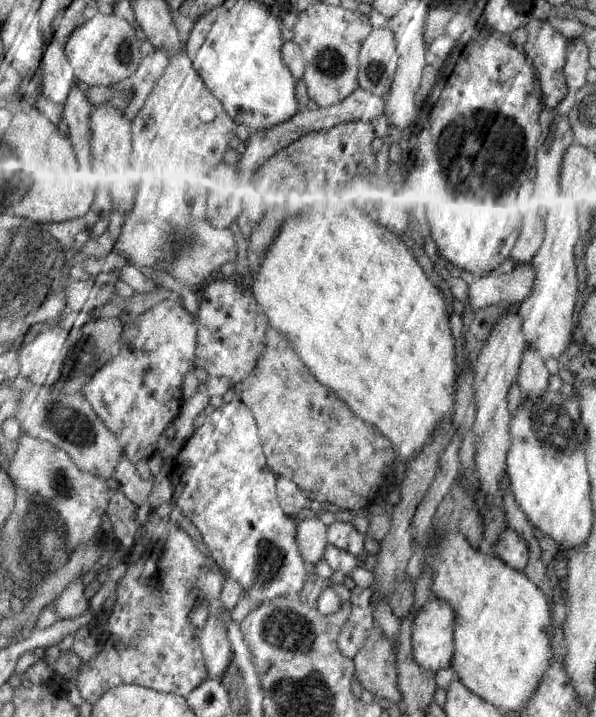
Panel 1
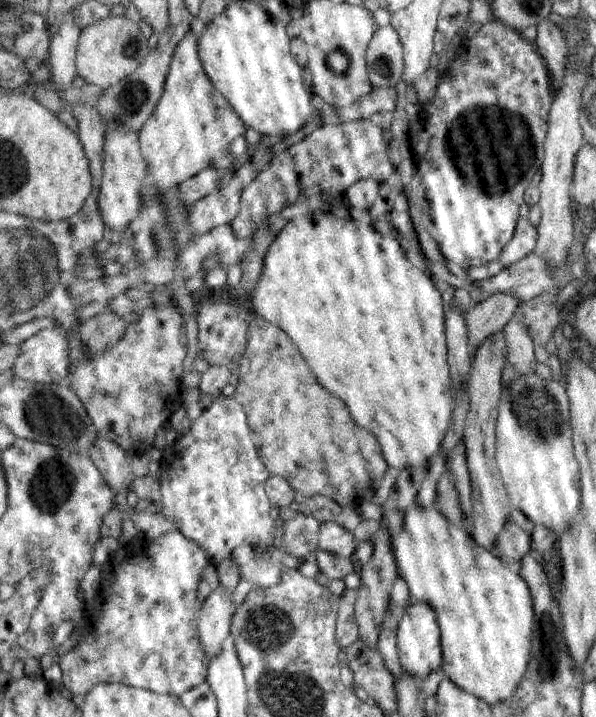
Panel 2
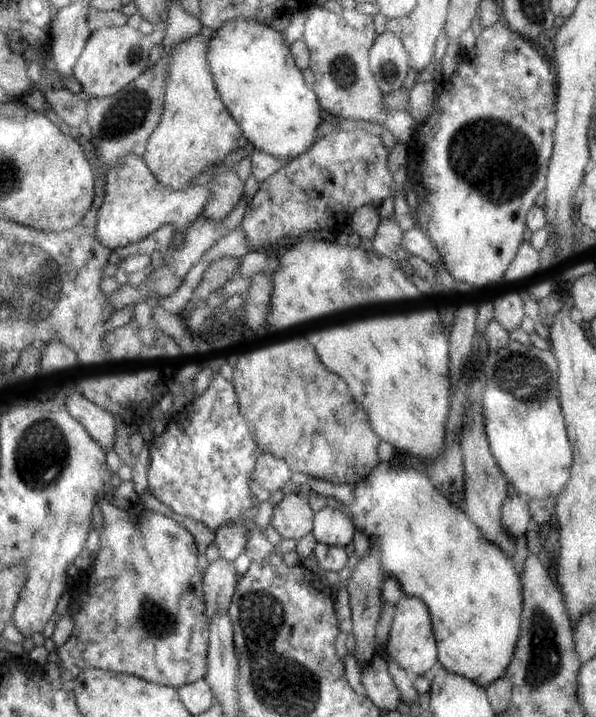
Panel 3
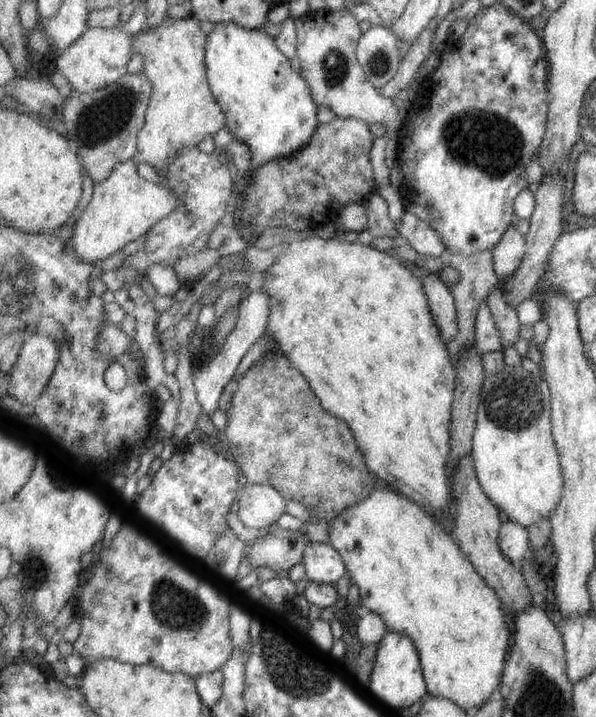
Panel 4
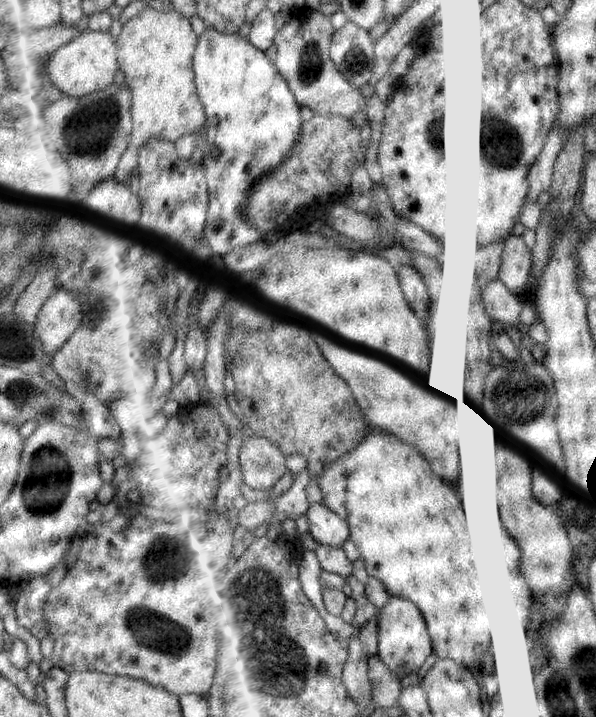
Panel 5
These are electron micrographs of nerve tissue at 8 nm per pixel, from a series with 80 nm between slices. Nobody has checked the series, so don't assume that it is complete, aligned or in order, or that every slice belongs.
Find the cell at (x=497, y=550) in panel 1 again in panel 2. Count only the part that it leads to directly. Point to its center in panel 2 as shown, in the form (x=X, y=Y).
(x=514, y=544)

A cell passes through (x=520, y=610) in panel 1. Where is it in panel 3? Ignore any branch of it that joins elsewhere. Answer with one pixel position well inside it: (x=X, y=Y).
(x=476, y=598)

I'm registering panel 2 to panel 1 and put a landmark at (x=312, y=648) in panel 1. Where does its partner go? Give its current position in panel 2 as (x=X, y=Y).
(x=305, y=648)

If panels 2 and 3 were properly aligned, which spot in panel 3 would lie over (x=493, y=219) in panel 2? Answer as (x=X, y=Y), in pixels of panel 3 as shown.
(x=499, y=239)

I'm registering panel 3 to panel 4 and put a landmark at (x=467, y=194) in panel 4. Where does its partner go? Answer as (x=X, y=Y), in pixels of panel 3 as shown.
(x=476, y=206)

